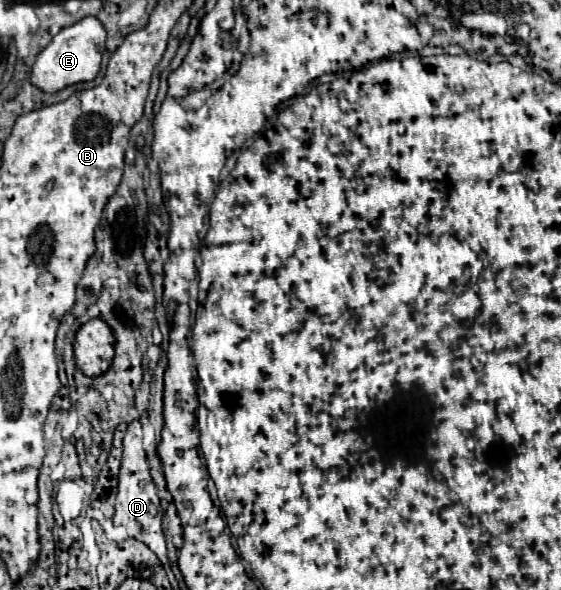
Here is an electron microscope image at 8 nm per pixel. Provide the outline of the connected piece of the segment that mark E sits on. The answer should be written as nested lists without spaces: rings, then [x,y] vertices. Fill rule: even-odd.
[[[83,17],[75,25],[61,29],[53,37],[53,41],[37,55],[37,61],[31,71],[31,83],[35,87],[41,87],[41,91],[53,93],[81,81],[93,81],[101,67],[105,41],[107,41],[107,33],[97,17]]]

